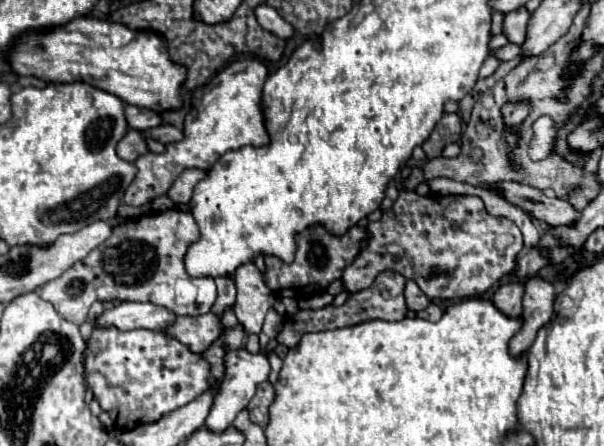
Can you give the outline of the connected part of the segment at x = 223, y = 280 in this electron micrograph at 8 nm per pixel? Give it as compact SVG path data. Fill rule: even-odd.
M231 275L217 277L215 283L217 283L217 293L219 293L219 295L217 295L217 301L215 301L215 305L213 305L211 311L213 311L217 317L221 317L221 313L223 313L227 307L234 305L237 291Z

